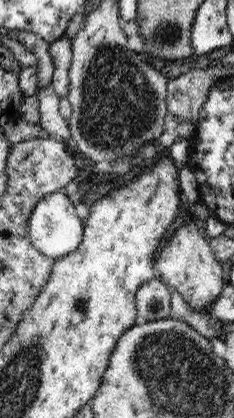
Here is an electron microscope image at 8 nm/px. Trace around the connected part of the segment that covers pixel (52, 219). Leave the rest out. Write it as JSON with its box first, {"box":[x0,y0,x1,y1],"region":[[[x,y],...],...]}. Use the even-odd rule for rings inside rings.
{"box":[28,191,83,259],"region":[[[57,191],[43,197],[33,209],[29,219],[28,237],[33,246],[49,258],[59,259],[79,248],[83,238],[83,222],[75,214],[73,202],[64,191]]]}

